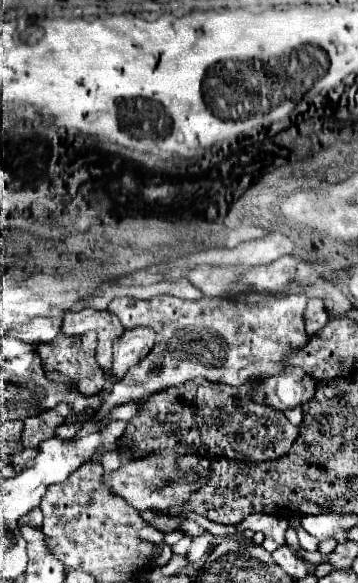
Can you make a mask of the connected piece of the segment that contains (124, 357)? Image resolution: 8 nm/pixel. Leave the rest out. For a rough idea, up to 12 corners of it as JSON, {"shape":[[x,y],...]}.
{"shape":[[150,327],[126,329],[114,347],[112,373],[122,379],[154,347]]}

